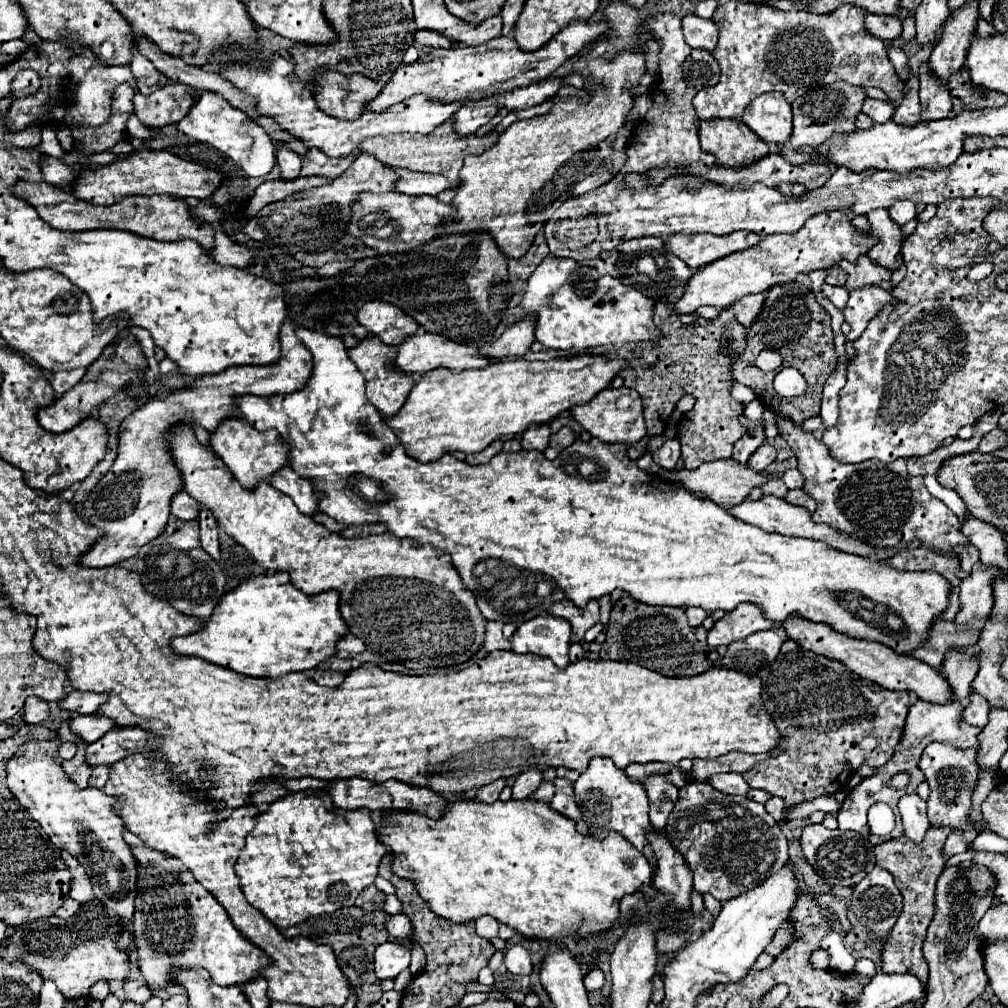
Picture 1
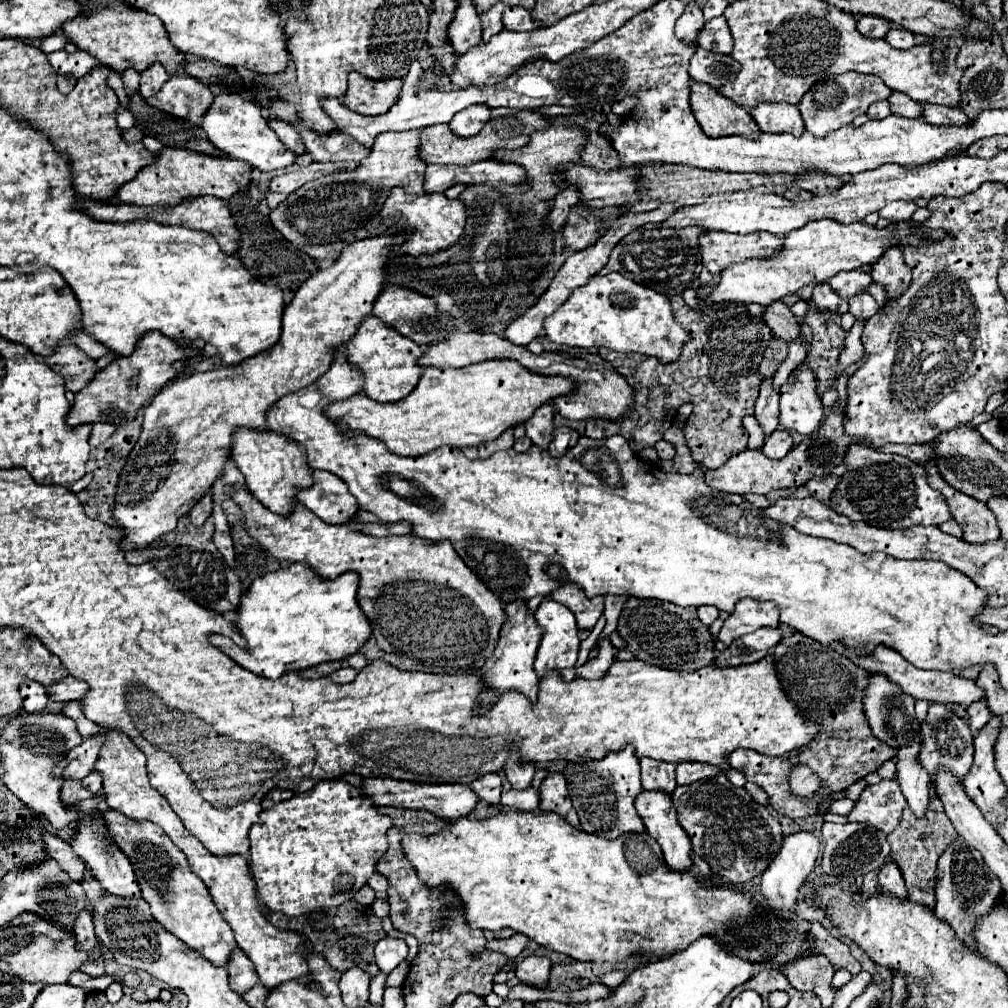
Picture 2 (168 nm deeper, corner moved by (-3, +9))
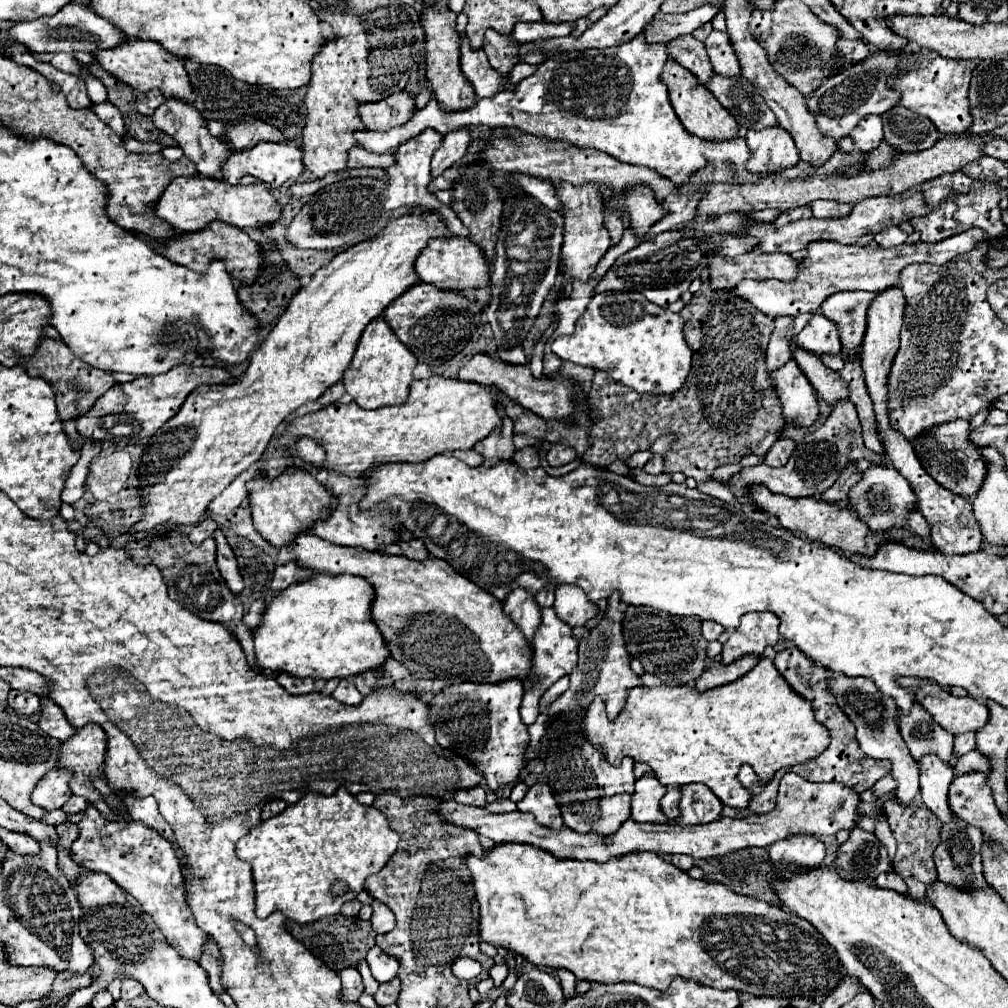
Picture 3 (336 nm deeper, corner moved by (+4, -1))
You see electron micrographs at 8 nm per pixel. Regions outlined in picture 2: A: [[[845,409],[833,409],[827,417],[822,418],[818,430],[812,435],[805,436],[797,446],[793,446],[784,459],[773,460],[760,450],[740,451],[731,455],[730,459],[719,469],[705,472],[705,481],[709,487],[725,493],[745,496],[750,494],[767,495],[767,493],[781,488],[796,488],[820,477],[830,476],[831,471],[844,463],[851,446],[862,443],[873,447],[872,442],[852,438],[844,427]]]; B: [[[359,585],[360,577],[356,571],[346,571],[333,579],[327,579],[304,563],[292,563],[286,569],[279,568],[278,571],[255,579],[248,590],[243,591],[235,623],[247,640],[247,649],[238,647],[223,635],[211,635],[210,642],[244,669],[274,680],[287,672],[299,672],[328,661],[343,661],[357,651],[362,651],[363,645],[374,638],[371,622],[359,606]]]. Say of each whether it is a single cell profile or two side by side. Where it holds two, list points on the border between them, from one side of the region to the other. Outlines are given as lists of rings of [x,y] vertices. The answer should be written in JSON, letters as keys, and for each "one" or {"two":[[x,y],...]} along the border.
{"A":"one","B":"one"}

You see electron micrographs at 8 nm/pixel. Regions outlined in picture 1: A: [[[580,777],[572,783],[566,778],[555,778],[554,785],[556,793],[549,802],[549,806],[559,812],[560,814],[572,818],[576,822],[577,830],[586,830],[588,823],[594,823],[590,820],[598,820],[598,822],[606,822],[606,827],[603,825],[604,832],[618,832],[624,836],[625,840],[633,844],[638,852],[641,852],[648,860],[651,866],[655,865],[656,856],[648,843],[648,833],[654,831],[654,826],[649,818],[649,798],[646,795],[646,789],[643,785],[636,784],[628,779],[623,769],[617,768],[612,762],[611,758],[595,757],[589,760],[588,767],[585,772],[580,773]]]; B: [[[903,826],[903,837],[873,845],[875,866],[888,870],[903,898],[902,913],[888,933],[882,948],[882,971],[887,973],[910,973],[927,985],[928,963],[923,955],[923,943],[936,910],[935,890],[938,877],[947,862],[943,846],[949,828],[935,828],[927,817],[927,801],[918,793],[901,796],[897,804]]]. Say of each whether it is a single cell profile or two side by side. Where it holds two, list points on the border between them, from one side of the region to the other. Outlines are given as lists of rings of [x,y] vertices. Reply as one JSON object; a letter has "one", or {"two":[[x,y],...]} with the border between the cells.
{"A":{"two":[[573,783],[572,789],[575,802],[581,817],[588,822]]},"B":{"two":[[931,825],[918,843],[905,836],[903,837]]}}

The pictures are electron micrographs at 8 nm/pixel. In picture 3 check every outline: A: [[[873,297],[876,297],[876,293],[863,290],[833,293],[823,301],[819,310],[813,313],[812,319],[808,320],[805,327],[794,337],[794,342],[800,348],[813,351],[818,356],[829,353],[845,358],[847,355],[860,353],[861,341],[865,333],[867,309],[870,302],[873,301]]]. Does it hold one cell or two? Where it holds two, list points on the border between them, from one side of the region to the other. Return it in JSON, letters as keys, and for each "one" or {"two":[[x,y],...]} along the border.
{"A":{"two":[[818,310],[839,327],[842,341],[840,354]]}}

